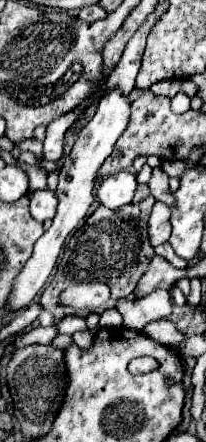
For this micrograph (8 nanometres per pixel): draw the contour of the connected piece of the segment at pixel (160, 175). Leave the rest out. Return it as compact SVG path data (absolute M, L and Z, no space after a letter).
M153 168L153 174L151 174L151 180L149 180L149 188L151 188L151 194L165 202L167 206L173 206L173 194L169 190L169 176L163 172L163 168Z

